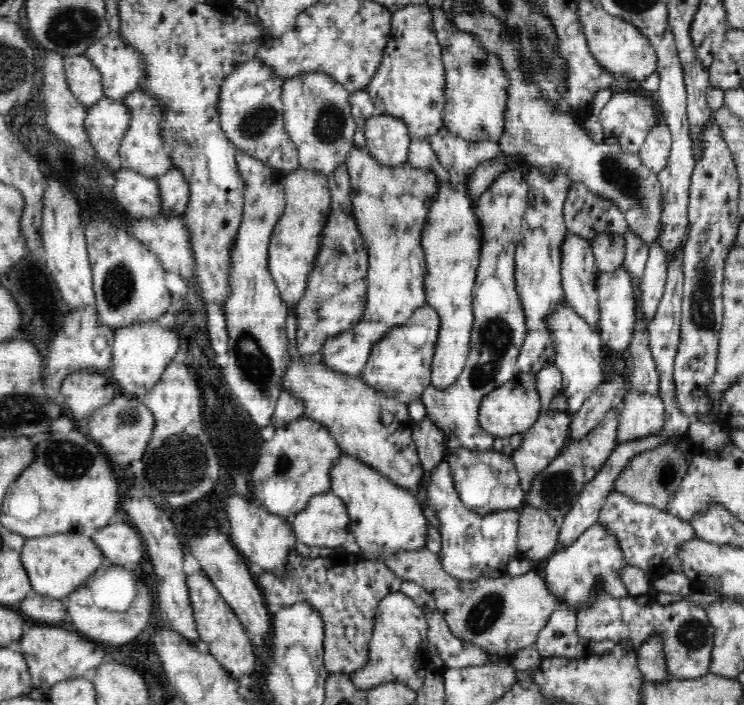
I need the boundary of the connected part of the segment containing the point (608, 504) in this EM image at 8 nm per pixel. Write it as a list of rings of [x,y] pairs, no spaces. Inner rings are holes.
[[[616,490],[606,497],[597,522],[616,537],[628,565],[638,567],[654,577],[681,572],[677,548],[683,542],[697,538],[690,523],[672,517],[672,514],[658,510],[652,505],[633,501]]]

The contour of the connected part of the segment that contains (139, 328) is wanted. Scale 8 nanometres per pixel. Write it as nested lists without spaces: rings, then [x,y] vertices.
[[[158,321],[142,322],[114,330],[111,370],[107,375],[126,396],[143,397],[160,381],[164,369],[178,352],[178,335],[173,329],[162,327]]]

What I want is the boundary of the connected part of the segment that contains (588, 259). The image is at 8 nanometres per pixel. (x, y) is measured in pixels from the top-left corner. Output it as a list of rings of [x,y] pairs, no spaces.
[[[567,232],[565,234],[566,240],[564,240],[564,246],[562,246],[562,285],[563,285],[563,293],[565,294],[565,302],[572,306],[572,309],[581,317],[584,318],[584,321],[588,322],[588,325],[592,327],[592,329],[596,330],[599,334],[599,330],[597,330],[597,322],[600,321],[600,308],[598,301],[598,291],[596,289],[596,280],[598,278],[598,268],[596,267],[596,260],[592,253],[591,242],[581,238],[576,234],[572,234]]]

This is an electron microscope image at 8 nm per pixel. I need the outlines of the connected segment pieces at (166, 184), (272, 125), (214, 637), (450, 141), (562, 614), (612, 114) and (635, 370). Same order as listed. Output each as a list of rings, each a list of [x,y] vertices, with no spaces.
[[[172,168],[156,179],[159,186],[161,214],[166,217],[181,216],[190,198],[184,175],[177,168]]]
[[[252,58],[248,62],[237,66],[236,70],[224,79],[223,84],[220,85],[217,109],[220,128],[238,151],[253,156],[256,160],[264,162],[269,167],[292,172],[292,170],[301,168],[301,166],[300,161],[298,161],[296,145],[294,145],[292,139],[290,139],[285,131],[283,119],[284,103],[281,99],[283,84],[283,78],[276,76],[269,66]]]
[[[188,574],[187,585],[200,643],[233,677],[238,679],[244,674],[250,675],[256,666],[256,656],[241,620],[206,575]]]
[[[445,126],[427,138],[442,168],[468,174],[484,160],[491,160],[501,153],[499,143],[490,141],[468,142],[454,136]]]
[[[558,607],[552,612],[544,628],[538,633],[535,647],[542,658],[583,658],[610,652],[616,646],[611,640],[588,641],[576,632],[577,618],[574,611]]]
[[[613,87],[611,89],[610,100],[598,115],[600,124],[604,127],[604,141],[610,144],[619,144],[622,150],[630,154],[637,154],[651,128],[655,127],[662,119],[656,93],[652,94],[641,88],[618,91],[614,91],[616,88]]]
[[[640,315],[639,319],[635,321],[632,340],[626,350],[627,366],[630,369],[630,374],[627,374],[626,377],[630,380],[630,389],[659,396],[660,376],[650,352],[649,321],[643,315]]]

